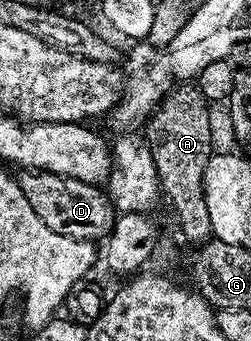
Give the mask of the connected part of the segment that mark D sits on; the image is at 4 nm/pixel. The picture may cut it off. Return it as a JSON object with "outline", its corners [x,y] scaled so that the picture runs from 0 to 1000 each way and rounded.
{"outline":[[[108,493],[68,507],[64,525],[135,622],[151,625],[155,642],[207,680],[275,692],[279,701],[378,713],[426,701],[446,683],[462,613],[442,581],[394,543],[251,519],[191,499],[127,501]]]}

